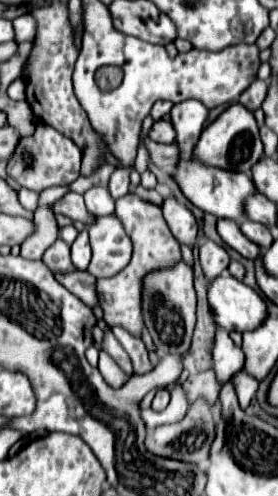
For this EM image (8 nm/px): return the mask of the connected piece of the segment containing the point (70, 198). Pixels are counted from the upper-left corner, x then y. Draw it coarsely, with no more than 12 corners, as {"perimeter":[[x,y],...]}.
{"perimeter":[[67,193],[53,205],[55,213],[63,213],[87,227],[95,223],[83,203],[83,195]]}

